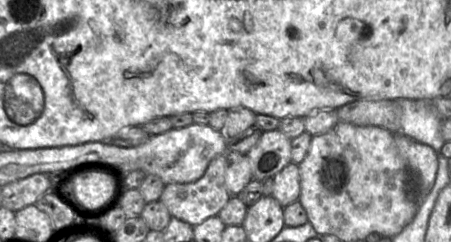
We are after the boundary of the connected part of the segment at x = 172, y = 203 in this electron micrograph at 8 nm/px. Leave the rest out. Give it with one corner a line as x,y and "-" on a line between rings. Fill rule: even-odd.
226,154
215,157
208,165
204,175
195,182
165,184
159,200
166,206
170,215
192,226
207,218
217,216
231,198
225,181

